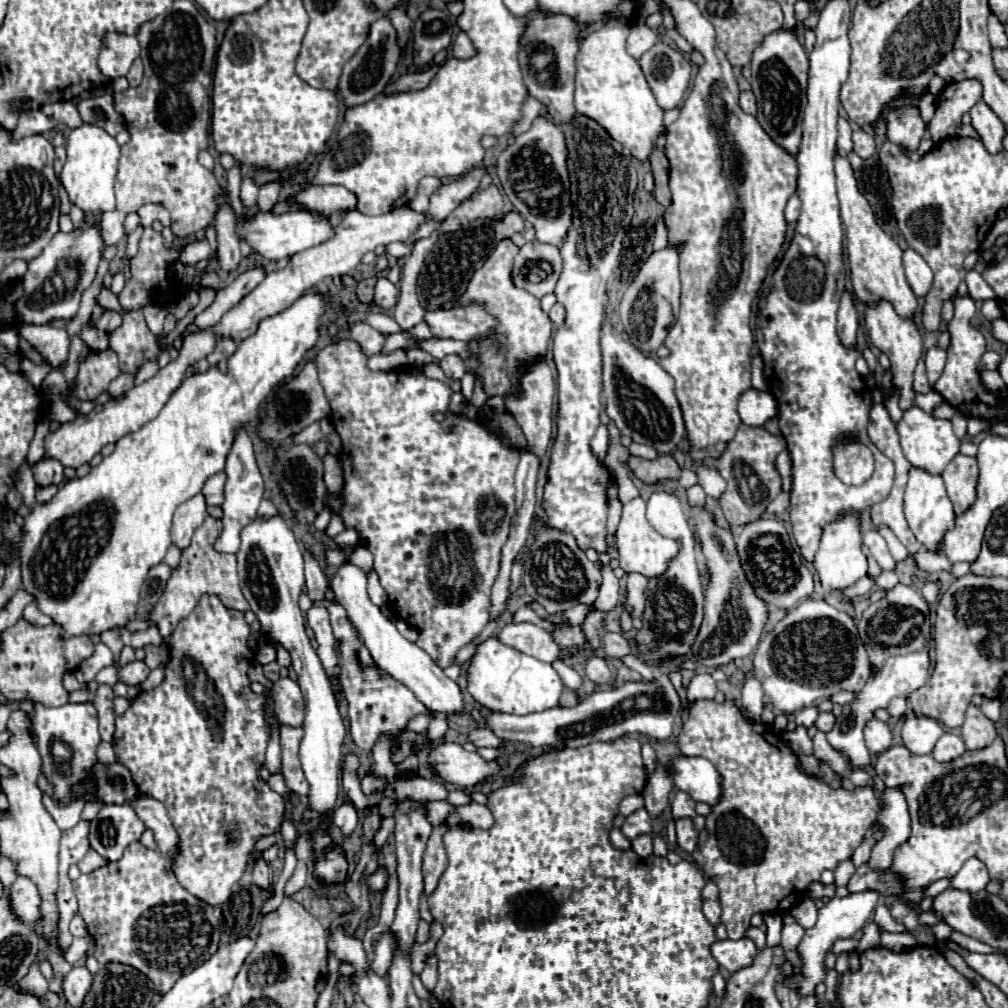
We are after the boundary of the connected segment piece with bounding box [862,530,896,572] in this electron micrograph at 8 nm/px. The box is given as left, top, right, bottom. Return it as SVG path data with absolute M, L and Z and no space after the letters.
M868 530L868 532L864 532L864 534L862 534L862 542L868 546L870 554L874 556L874 560L878 562L878 566L880 566L882 570L890 570L890 572L894 572L896 562L894 562L894 558L892 558L890 552L888 552L886 540L884 540L876 530Z

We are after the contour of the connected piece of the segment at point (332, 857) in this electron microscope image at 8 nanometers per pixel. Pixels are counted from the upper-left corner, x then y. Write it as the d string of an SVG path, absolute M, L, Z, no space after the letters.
M332 848L330 852L318 856L316 860L316 876L322 882L346 882L348 878L348 862L340 848Z

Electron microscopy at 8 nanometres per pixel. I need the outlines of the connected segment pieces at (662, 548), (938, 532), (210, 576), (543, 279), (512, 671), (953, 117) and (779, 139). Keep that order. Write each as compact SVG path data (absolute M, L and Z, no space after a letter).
M634 498L628 504L622 506L622 518L616 532L616 544L618 544L618 562L624 572L640 572L644 576L658 576L666 570L666 564L672 560L674 552L678 552L678 542L666 540L650 528L650 522L646 520L646 502L642 498Z
M910 468L906 496L904 496L904 512L906 512L906 520L908 520L914 536L918 538L918 542L922 542L926 548L934 548L936 542L942 542L944 534L950 530L950 524L954 524L952 502L946 494L942 476L930 474L922 468Z
M206 516L204 524L194 532L192 544L182 550L180 564L178 564L178 568L172 570L166 592L162 594L162 600L158 600L158 604L152 610L152 622L160 628L160 634L164 636L164 640L168 640L170 634L174 632L176 624L196 608L202 594L216 594L224 602L226 608L234 608L234 610L242 610L242 612L246 612L250 608L248 602L244 604L244 596L240 592L238 574L236 574L236 556L220 554L214 550L214 542L220 532L222 532L222 522L212 516Z
M538 240L526 242L514 262L514 284L526 288L530 294L542 298L554 292L558 276L562 272L562 258L554 244Z
M488 638L478 644L468 664L468 692L476 702L492 712L532 714L546 708L556 708L562 694L562 680L552 664L544 664L512 646L504 646L498 638Z
M976 78L948 84L946 90L940 94L936 114L928 124L934 144L956 136L956 128L960 126L962 114L968 112L980 98L982 98L982 84Z
M780 28L764 36L752 54L752 92L758 102L758 122L764 132L782 146L790 156L800 152L802 138L802 112L806 108L806 80L808 80L808 54L798 40L796 28Z

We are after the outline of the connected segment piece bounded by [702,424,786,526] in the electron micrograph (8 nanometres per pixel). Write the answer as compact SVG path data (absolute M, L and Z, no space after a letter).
M740 424L736 436L726 444L720 456L704 458L702 464L706 468L714 468L726 480L726 492L720 496L720 506L730 522L730 526L744 526L758 520L768 502L772 502L782 490L782 478L776 470L776 456L786 448L786 440L782 436L774 436L766 432L762 426L746 426Z

